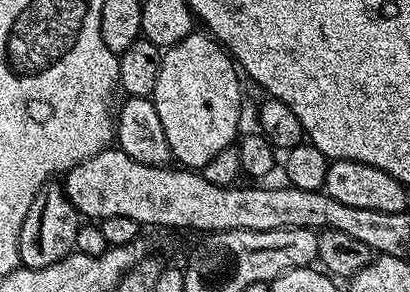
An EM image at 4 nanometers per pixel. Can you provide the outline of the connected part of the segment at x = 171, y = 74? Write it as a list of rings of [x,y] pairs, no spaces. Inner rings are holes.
[[[206,33],[189,35],[184,37],[184,41],[163,50],[160,77],[154,79],[156,89],[152,92],[152,98],[156,105],[156,113],[160,113],[160,125],[164,125],[164,137],[168,137],[170,154],[183,168],[206,169],[202,167],[208,166],[230,142],[233,144],[239,138],[242,87],[238,84],[238,75],[240,76],[239,68],[226,48]]]

